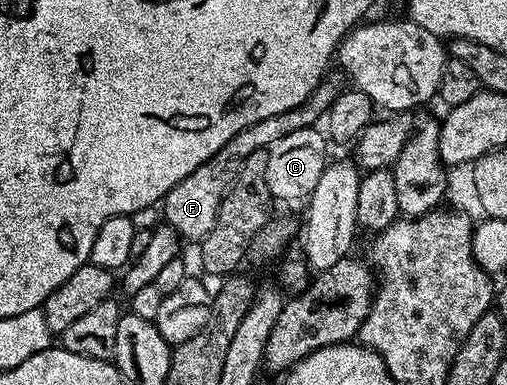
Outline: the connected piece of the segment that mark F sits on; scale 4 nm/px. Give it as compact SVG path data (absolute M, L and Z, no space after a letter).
M326 77L318 83L317 88L311 93L311 97L307 97L307 101L303 101L303 105L299 105L295 109L287 109L283 113L275 113L275 117L267 117L263 121L250 127L244 127L242 131L235 133L235 137L231 137L231 141L227 141L227 145L223 145L223 149L219 149L219 153L215 153L215 157L203 161L203 165L199 165L199 169L195 169L195 173L187 173L187 177L183 177L183 181L179 181L179 185L175 185L175 189L168 191L163 200L164 222L173 227L182 240L200 241L205 239L207 233L211 233L211 229L215 229L219 205L229 191L229 186L235 181L239 169L243 169L243 161L247 161L247 157L251 157L251 153L255 153L255 149L268 149L279 141L283 141L283 137L288 137L290 133L299 133L299 129L307 129L320 124L326 111L342 90L342 84L337 84L332 77Z

